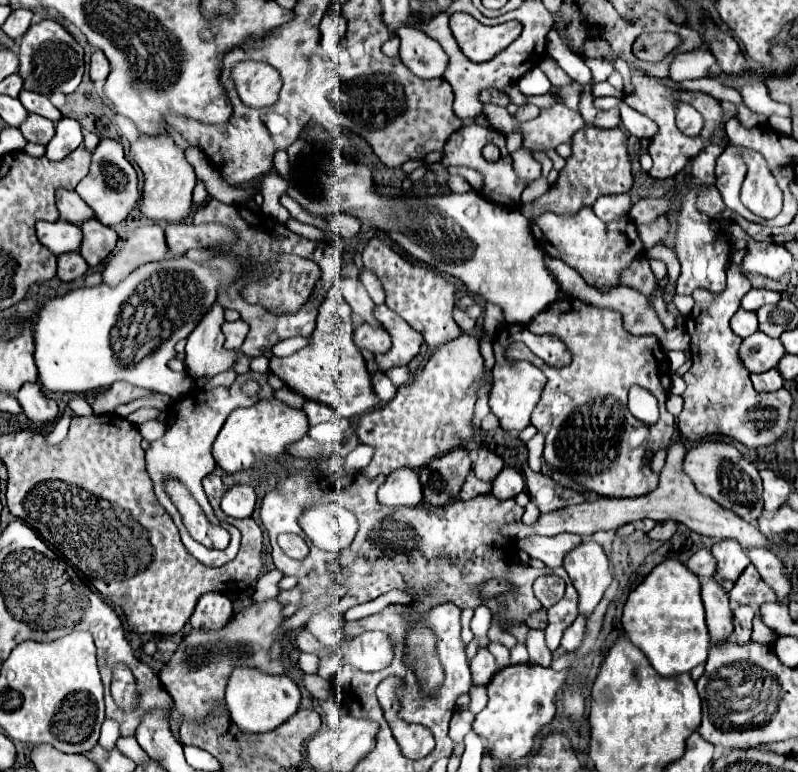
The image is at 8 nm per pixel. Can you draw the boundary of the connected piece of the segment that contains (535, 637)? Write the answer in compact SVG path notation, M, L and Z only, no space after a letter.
M530 629L525 644L527 644L527 650L529 650L531 662L535 662L539 666L549 666L551 664L553 656L547 650L544 630Z

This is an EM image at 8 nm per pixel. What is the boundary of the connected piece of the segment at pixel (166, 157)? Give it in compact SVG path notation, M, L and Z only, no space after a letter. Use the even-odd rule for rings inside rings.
M169 134L139 136L131 144L131 158L139 164L145 176L141 212L151 220L181 222L191 210L191 192L197 182L195 170L185 158L185 150L181 150L173 138L169 138Z

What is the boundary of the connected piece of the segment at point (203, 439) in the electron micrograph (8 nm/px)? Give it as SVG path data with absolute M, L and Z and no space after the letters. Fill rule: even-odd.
M251 370L251 372L247 372L247 374L239 374L229 390L223 388L223 386L217 386L217 388L213 388L213 390L195 388L195 396L193 396L193 394L181 396L181 398L179 398L177 402L173 402L173 406L171 406L173 412L169 412L167 426L165 426L165 434L163 434L159 440L151 442L149 450L145 452L147 472L149 472L149 478L153 480L153 490L155 490L155 496L157 496L157 500L159 500L159 504L169 512L169 516L171 516L173 522L177 524L185 548L187 548L199 562L203 562L205 566L223 566L223 564L231 562L231 560L237 556L239 544L241 544L241 532L239 532L235 526L231 526L231 524L227 524L227 522L221 522L221 520L213 514L213 508L211 508L211 504L209 504L209 500L207 500L207 496L205 496L205 492L203 492L203 488L201 488L201 480L203 480L207 474L211 474L213 468L215 468L215 460L213 460L213 456L211 456L211 444L213 444L213 440L217 438L217 434L219 434L221 426L225 424L227 416L229 416L235 408L253 406L257 400L273 398L273 388L269 386L269 376L271 376L271 374L259 374L259 372L253 372L253 370ZM249 378L255 378L255 380L261 384L261 392L259 392L257 398L247 398L247 396L241 392L241 384L243 384L245 380L249 380ZM167 478L179 478L179 480L189 488L189 492L193 494L193 498L199 502L199 506L201 506L203 512L207 514L209 522L213 522L213 524L217 524L217 526L223 526L223 528L231 534L229 548L225 548L225 550L209 550L209 548L205 548L203 544L199 544L197 540L191 538L191 534L187 532L187 528L185 528L185 524L183 524L183 520L181 520L177 508L171 504L169 496L165 494L165 480L167 480Z

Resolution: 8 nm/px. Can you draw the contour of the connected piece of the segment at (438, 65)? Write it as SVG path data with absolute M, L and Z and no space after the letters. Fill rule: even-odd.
M397 28L401 40L399 58L419 78L441 78L447 66L447 54L419 28Z

